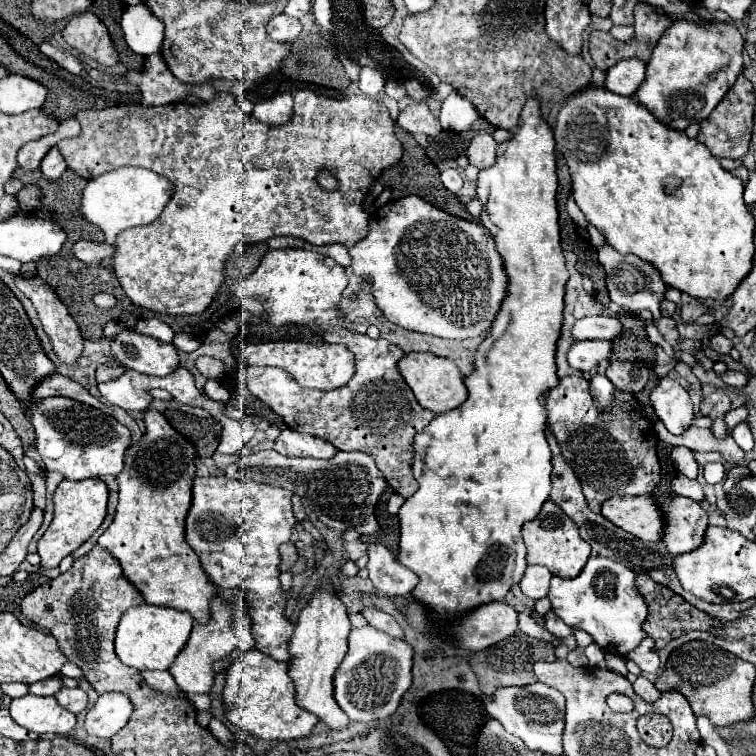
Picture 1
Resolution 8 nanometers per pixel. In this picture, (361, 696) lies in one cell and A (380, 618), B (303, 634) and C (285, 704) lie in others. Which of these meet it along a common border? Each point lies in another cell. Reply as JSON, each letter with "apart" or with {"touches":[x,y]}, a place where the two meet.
{"A":{"touches":[384,631]},"B":{"touches":[334,676]},"C":"apart"}

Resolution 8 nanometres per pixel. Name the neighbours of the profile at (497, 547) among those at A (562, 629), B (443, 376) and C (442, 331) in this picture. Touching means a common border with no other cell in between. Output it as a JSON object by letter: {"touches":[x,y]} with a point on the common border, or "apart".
{"A":"apart","B":{"touches":[461,403]},"C":{"touches":[504,269]}}

